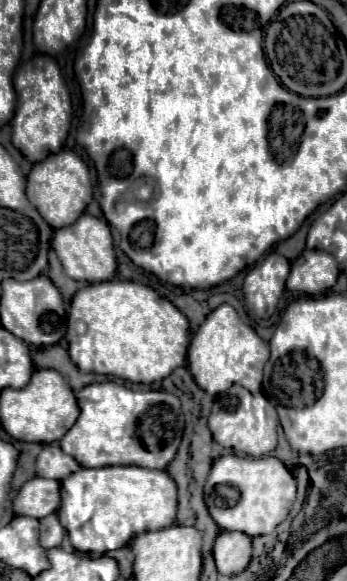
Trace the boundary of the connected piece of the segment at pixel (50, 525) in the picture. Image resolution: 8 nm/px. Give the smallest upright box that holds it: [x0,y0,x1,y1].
[40,514,64,550]

